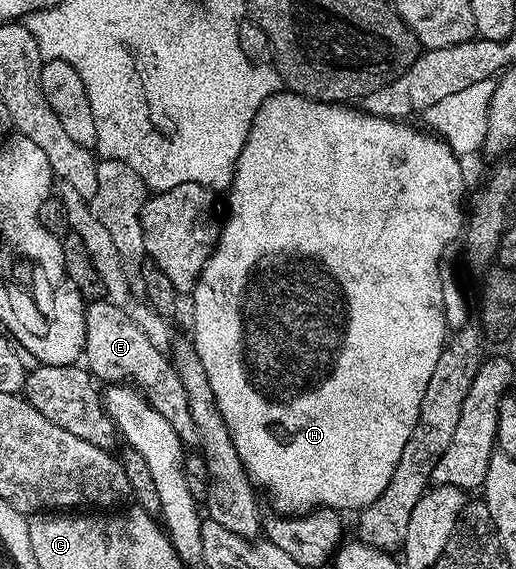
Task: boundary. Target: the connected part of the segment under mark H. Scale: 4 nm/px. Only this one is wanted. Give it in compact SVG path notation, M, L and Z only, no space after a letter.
M279 89L275 95L268 97L264 105L252 119L252 129L248 133L248 141L240 153L240 157L234 166L234 180L228 185L230 200L224 203L224 222L221 224L218 233L218 245L210 255L210 259L204 265L204 269L198 278L198 284L193 289L194 298L194 344L192 350L197 355L204 373L207 374L208 382L212 393L215 395L215 404L222 414L223 420L227 423L230 430L232 445L235 446L236 453L239 454L240 461L249 481L254 485L266 490L268 498L274 502L273 510L277 514L297 515L315 510L320 507L333 507L339 512L354 511L364 509L392 481L392 473L396 469L396 461L400 461L400 453L404 453L404 445L408 445L408 437L412 437L412 429L418 420L420 405L424 401L424 393L428 389L428 381L432 381L432 371L436 369L436 363L440 361L440 353L448 342L448 326L445 319L444 293L441 287L441 273L439 268L444 262L442 254L446 251L446 246L454 238L461 236L464 231L464 199L462 203L462 167L459 156L453 153L449 145L441 138L427 133L425 130L417 131L414 127L409 127L410 123L396 119L384 119L380 116L367 114L362 109L353 111L353 106L340 103L325 103L320 99L310 99L307 95L297 95L295 91L289 89Z

